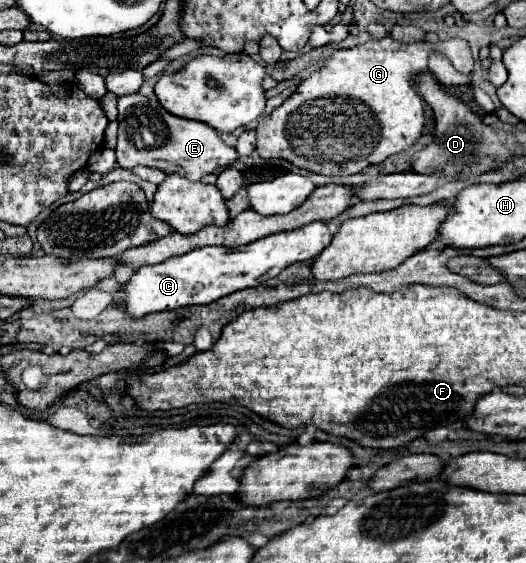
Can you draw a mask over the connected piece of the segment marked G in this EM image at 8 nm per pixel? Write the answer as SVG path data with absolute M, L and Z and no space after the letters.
M386 37L382 41L372 41L368 39L366 43L362 45L356 45L356 47L350 47L350 49L338 49L334 51L326 61L324 65L314 71L310 77L306 77L298 89L280 105L276 107L270 115L266 115L258 127L256 127L256 151L260 157L264 159L286 159L290 161L292 165L304 169L304 171L310 171L310 173L320 173L320 175L354 175L354 173L360 173L362 169L366 169L368 165L378 165L382 163L386 157L394 155L394 153L400 153L400 151L406 151L410 149L418 137L422 135L422 127L424 127L424 99L420 97L420 93L414 89L414 77L420 75L420 73L426 73L428 71L428 53L434 51L436 45L434 43L426 43L426 41L418 41L418 43L400 43L392 37Z

